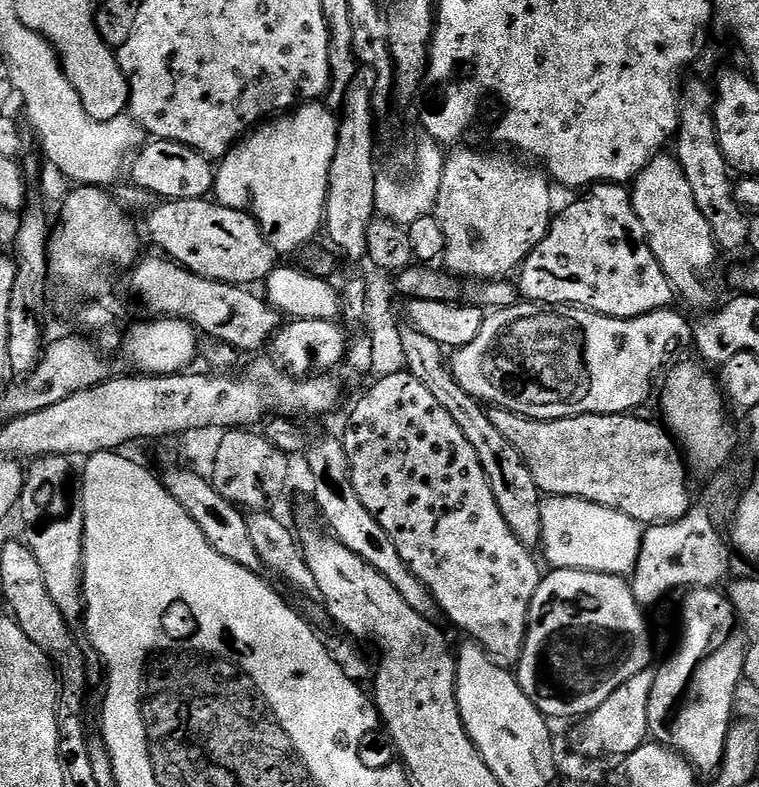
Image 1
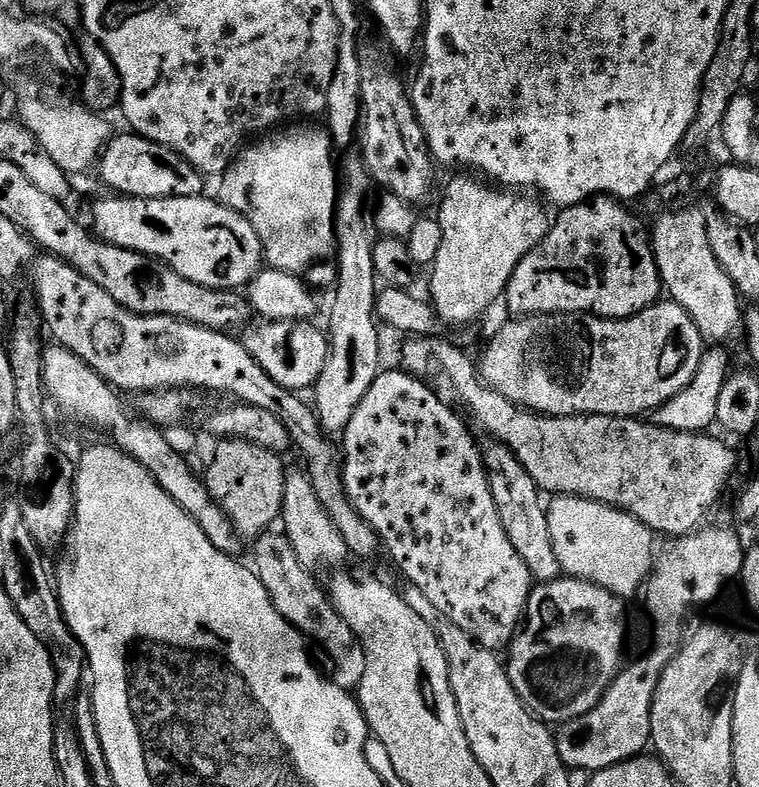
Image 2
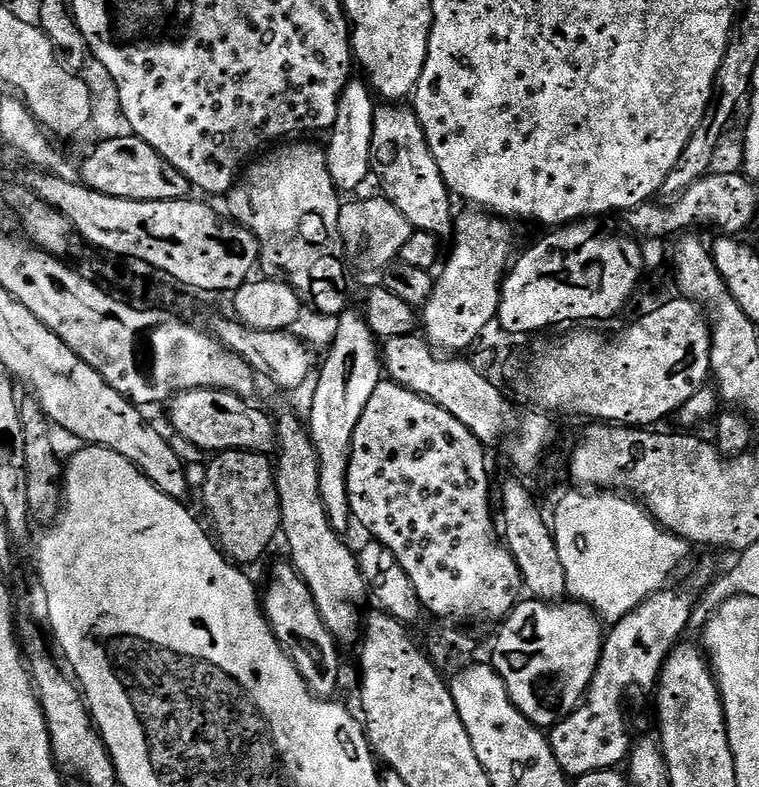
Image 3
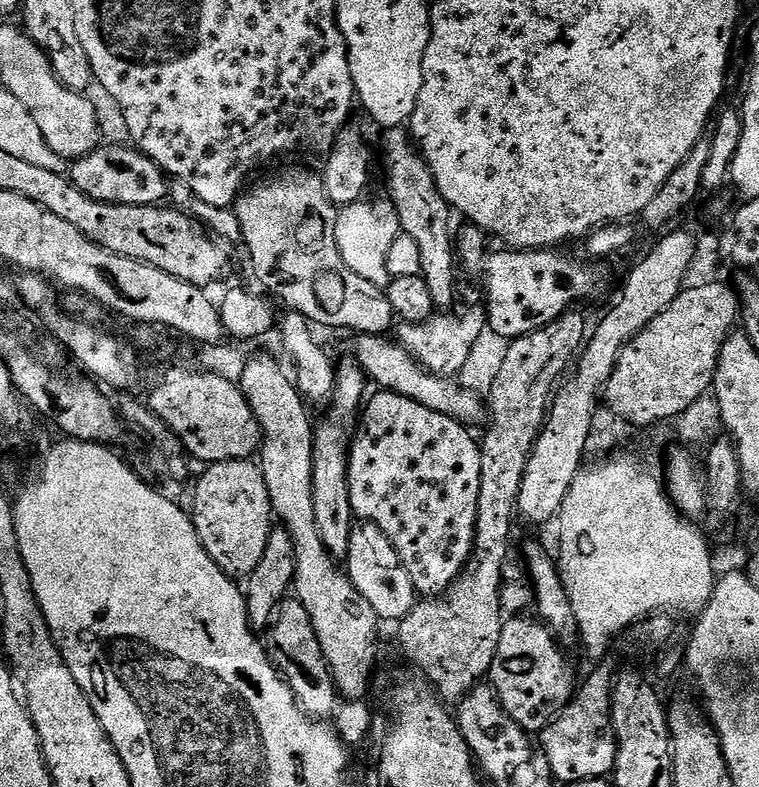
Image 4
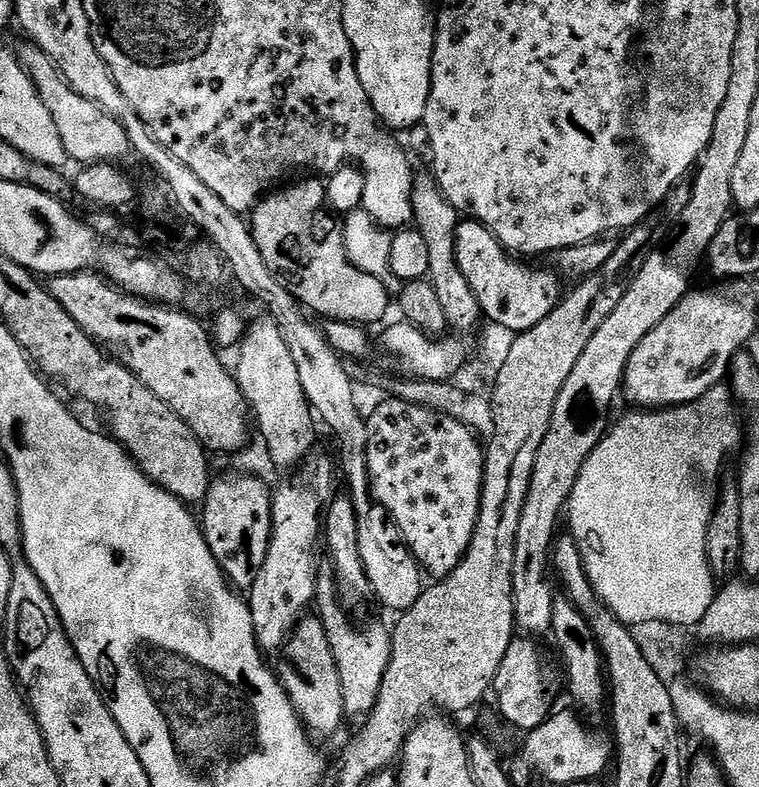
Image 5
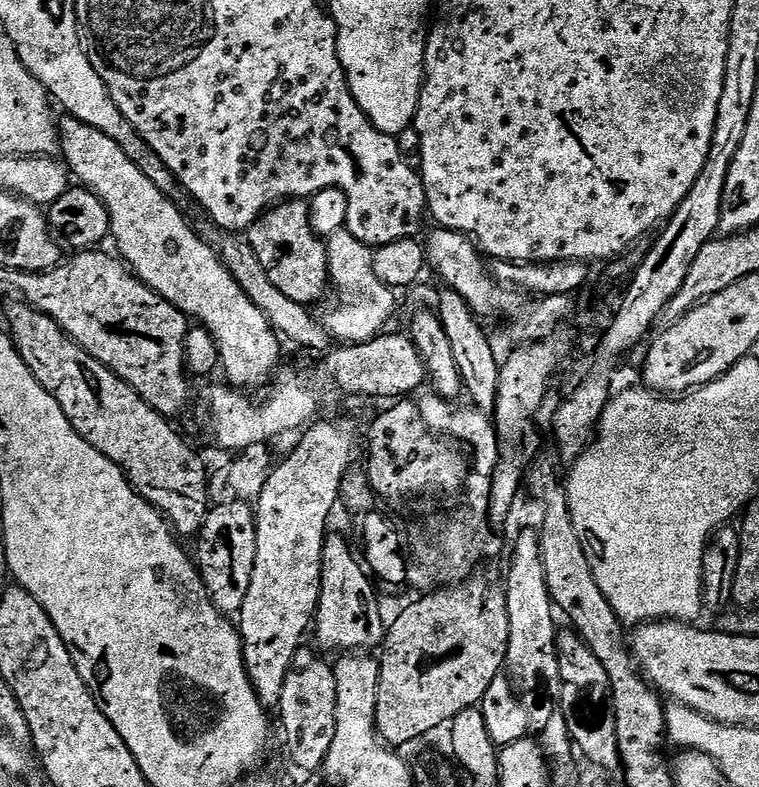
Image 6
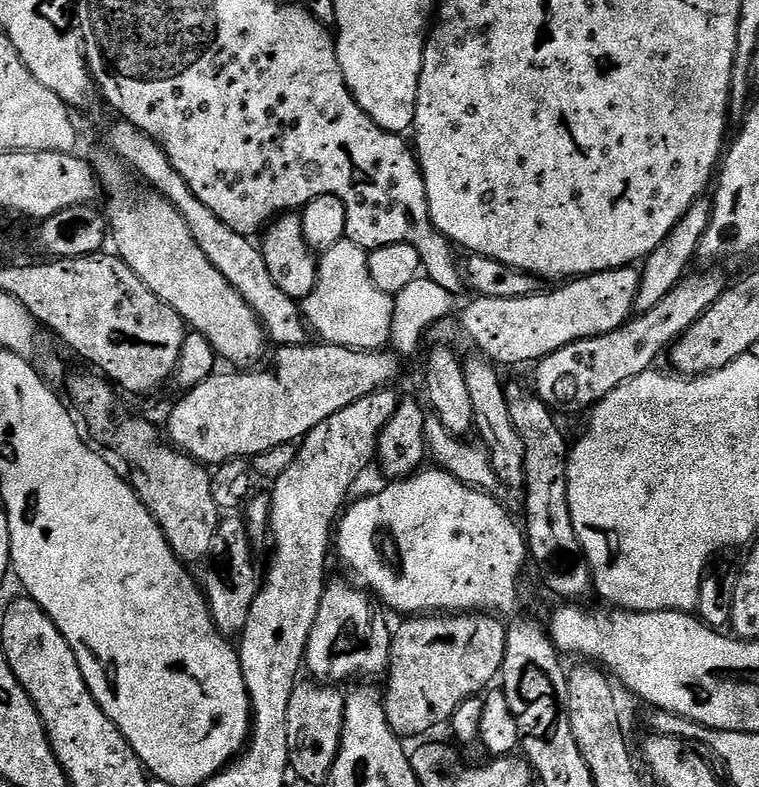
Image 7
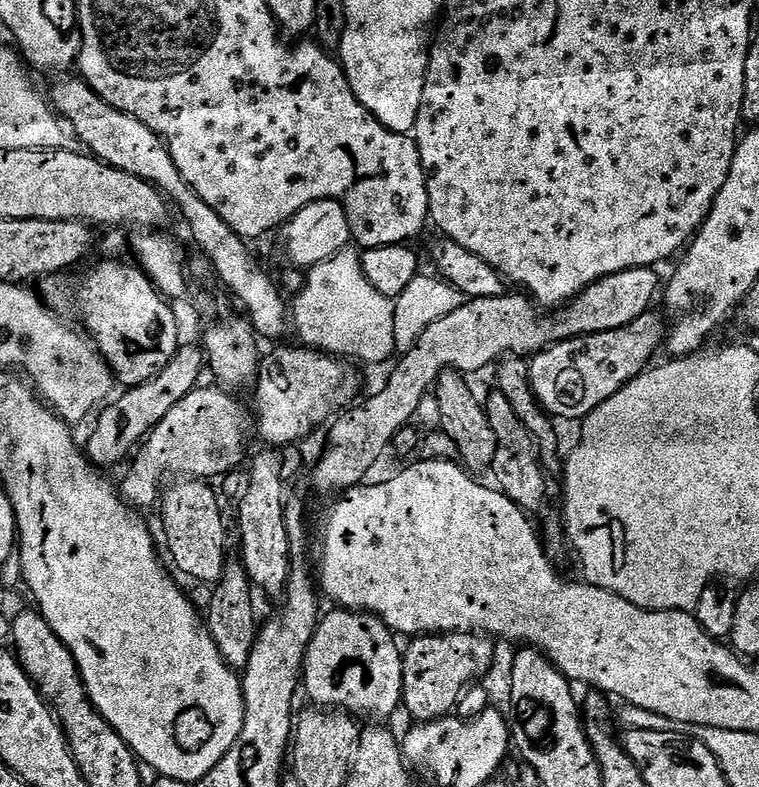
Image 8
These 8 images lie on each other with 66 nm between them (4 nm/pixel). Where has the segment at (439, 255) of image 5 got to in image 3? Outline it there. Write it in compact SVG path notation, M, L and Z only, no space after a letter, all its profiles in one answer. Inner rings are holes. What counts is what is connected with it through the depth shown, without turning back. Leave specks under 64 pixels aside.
M400 102L381 103L375 111L372 172L380 179L379 191L406 214L406 222L410 222L415 231L437 238L451 237L454 232L454 197L442 178L442 170L438 170L434 154L430 154L426 134L415 111Z

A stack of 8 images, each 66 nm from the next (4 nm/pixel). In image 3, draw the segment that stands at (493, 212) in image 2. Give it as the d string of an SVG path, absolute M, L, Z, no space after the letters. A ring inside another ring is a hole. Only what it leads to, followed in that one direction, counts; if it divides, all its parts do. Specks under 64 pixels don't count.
M468 210L455 217L454 220L454 241L456 245L452 248L452 253L443 261L438 275L435 277L431 298L422 306L422 328L426 340L435 349L444 352L464 352L471 349L487 324L493 323L497 319L500 311L500 286L504 283L505 275L513 259L512 252L512 228L507 219L495 214L489 214L483 210Z

